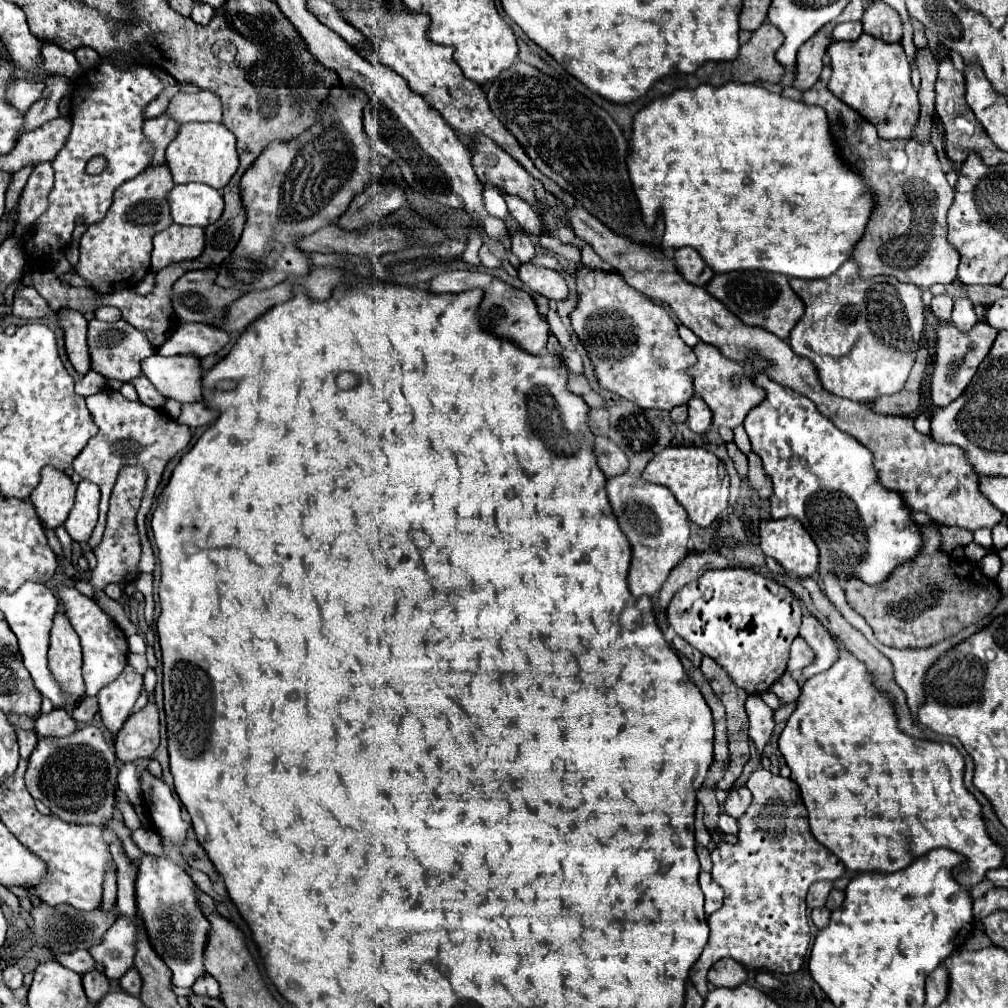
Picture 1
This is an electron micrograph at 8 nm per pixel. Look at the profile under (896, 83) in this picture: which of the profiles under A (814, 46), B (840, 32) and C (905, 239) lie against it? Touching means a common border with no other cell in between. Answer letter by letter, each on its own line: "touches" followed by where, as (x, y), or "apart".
A: touches (826, 50)
B: touches (849, 40)
C: touches (858, 111)

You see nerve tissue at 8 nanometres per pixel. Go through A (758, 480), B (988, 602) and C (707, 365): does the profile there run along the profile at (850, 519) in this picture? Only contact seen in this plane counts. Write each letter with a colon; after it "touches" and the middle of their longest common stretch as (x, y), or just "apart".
A: touches (764, 472)
B: touches (895, 569)
C: touches (758, 387)

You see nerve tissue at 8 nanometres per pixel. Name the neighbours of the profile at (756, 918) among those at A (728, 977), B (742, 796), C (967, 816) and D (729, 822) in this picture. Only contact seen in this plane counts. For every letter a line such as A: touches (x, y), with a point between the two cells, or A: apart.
A: touches (727, 957)
B: touches (750, 802)
C: touches (810, 828)
D: touches (737, 826)

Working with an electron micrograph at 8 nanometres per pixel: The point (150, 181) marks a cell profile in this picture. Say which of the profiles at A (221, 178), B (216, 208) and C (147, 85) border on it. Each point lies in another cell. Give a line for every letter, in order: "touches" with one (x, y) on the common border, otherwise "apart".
A: touches (170, 174)
B: touches (169, 205)
C: touches (115, 191)

